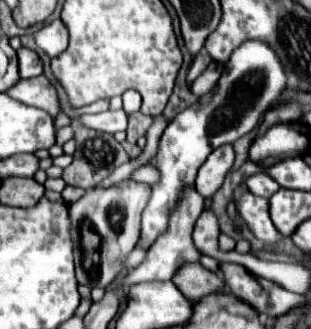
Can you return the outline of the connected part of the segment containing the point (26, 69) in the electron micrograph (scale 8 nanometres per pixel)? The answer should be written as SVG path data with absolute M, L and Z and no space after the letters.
M21 47L21 49L17 49L17 57L19 57L19 75L23 79L37 77L43 73L43 63L33 49Z

